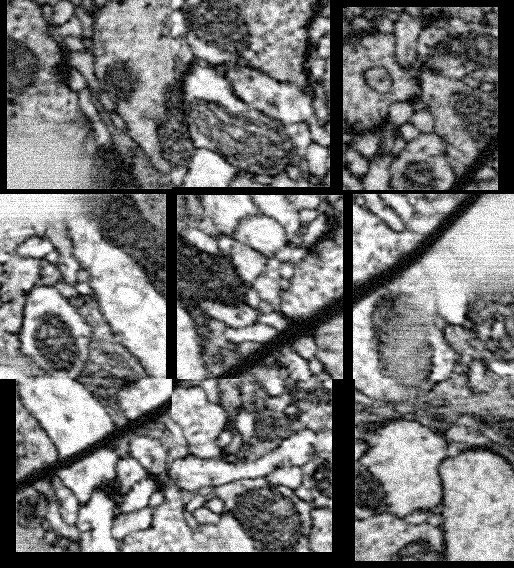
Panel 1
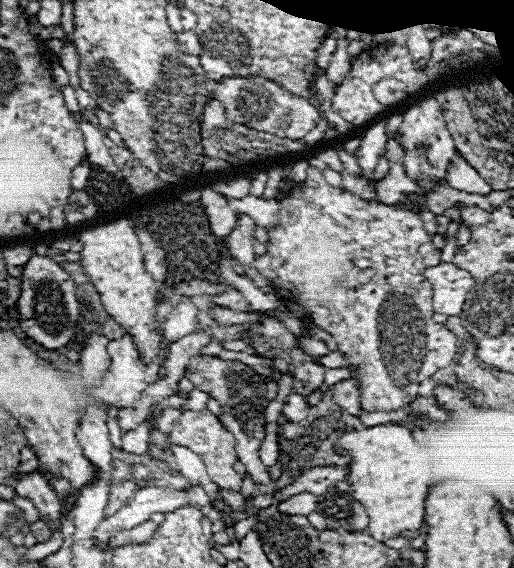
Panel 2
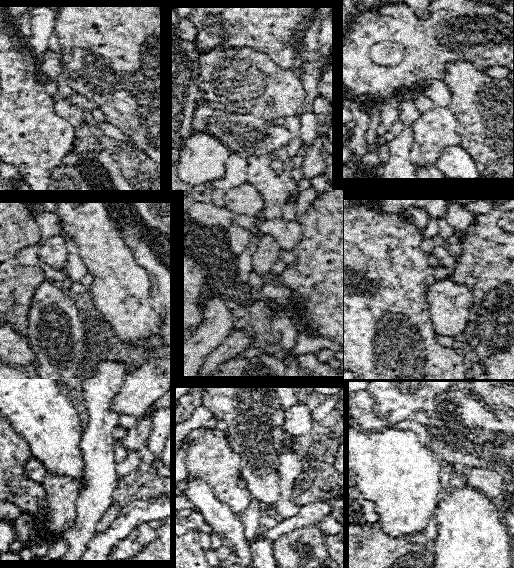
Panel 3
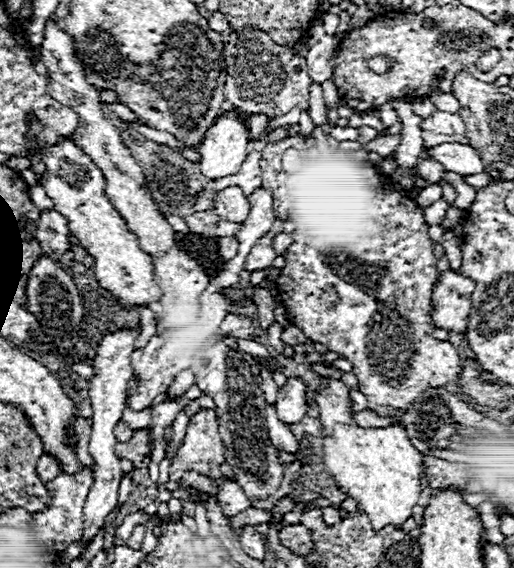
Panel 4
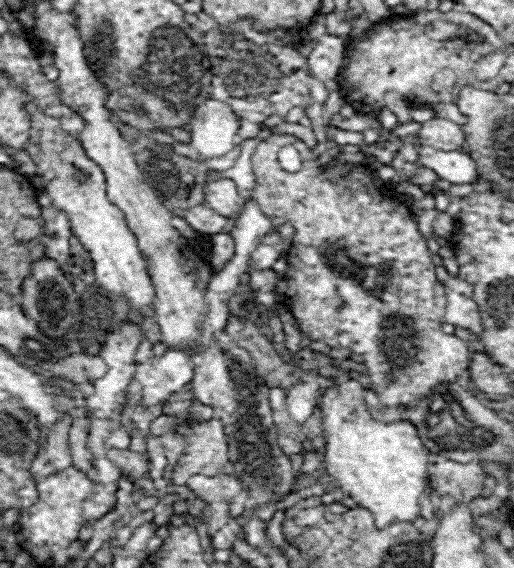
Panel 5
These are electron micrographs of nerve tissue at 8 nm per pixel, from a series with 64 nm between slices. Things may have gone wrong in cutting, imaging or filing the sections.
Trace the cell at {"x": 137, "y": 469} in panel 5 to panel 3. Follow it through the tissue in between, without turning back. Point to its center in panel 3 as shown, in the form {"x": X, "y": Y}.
{"x": 137, "y": 438}

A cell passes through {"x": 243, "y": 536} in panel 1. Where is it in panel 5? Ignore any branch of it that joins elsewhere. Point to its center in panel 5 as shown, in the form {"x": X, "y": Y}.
{"x": 225, "y": 377}

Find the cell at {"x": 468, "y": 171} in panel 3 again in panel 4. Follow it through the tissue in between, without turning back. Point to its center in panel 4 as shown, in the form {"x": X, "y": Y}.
{"x": 460, "y": 158}

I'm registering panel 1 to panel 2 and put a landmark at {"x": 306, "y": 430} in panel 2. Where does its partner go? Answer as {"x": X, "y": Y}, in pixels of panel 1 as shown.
{"x": 285, "y": 400}

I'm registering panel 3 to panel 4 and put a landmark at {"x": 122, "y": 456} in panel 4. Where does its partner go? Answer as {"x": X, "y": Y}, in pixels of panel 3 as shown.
{"x": 119, "y": 452}

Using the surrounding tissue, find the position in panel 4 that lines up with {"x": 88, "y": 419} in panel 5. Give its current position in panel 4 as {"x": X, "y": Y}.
{"x": 93, "y": 411}

